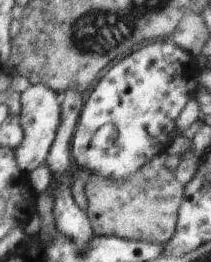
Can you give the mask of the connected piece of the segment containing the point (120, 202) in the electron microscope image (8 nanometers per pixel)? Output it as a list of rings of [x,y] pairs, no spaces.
[[[167,155],[154,157],[135,177],[116,181],[92,174],[87,181],[86,194],[94,232],[100,235],[120,236],[136,241],[154,241],[165,245],[178,232],[180,210],[185,198],[186,185],[177,180],[167,168]]]

